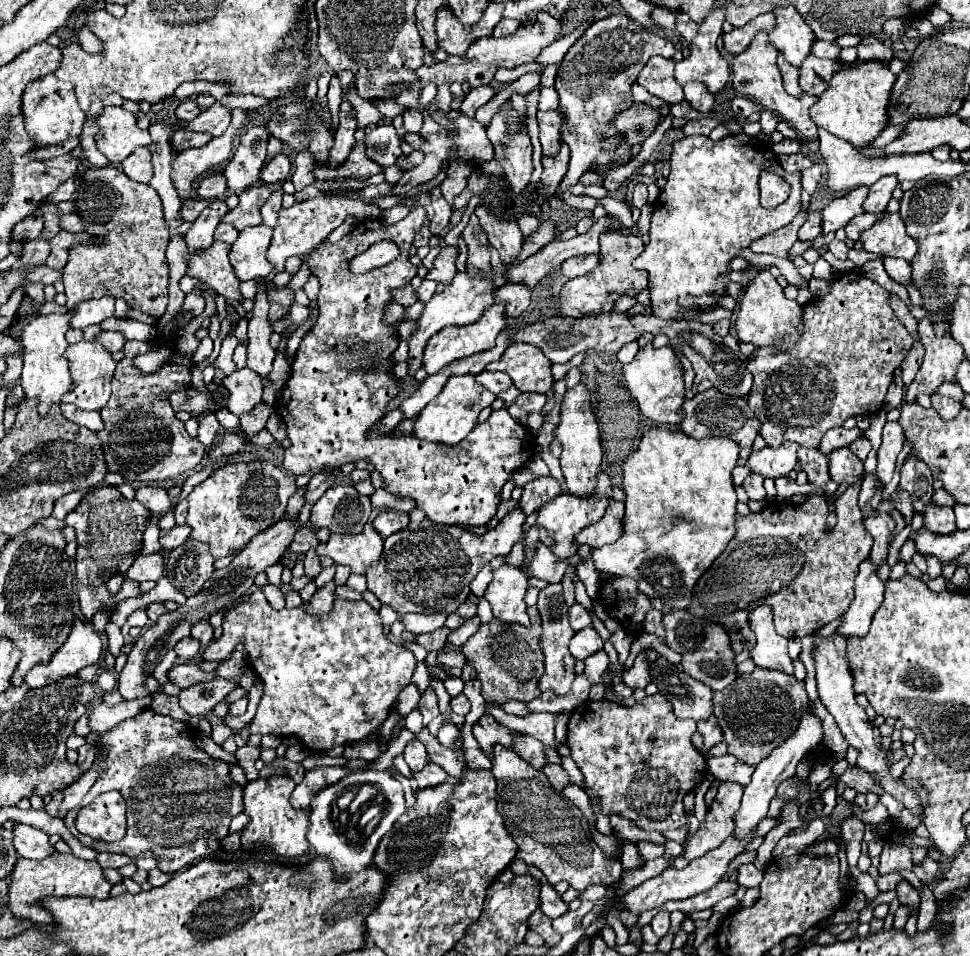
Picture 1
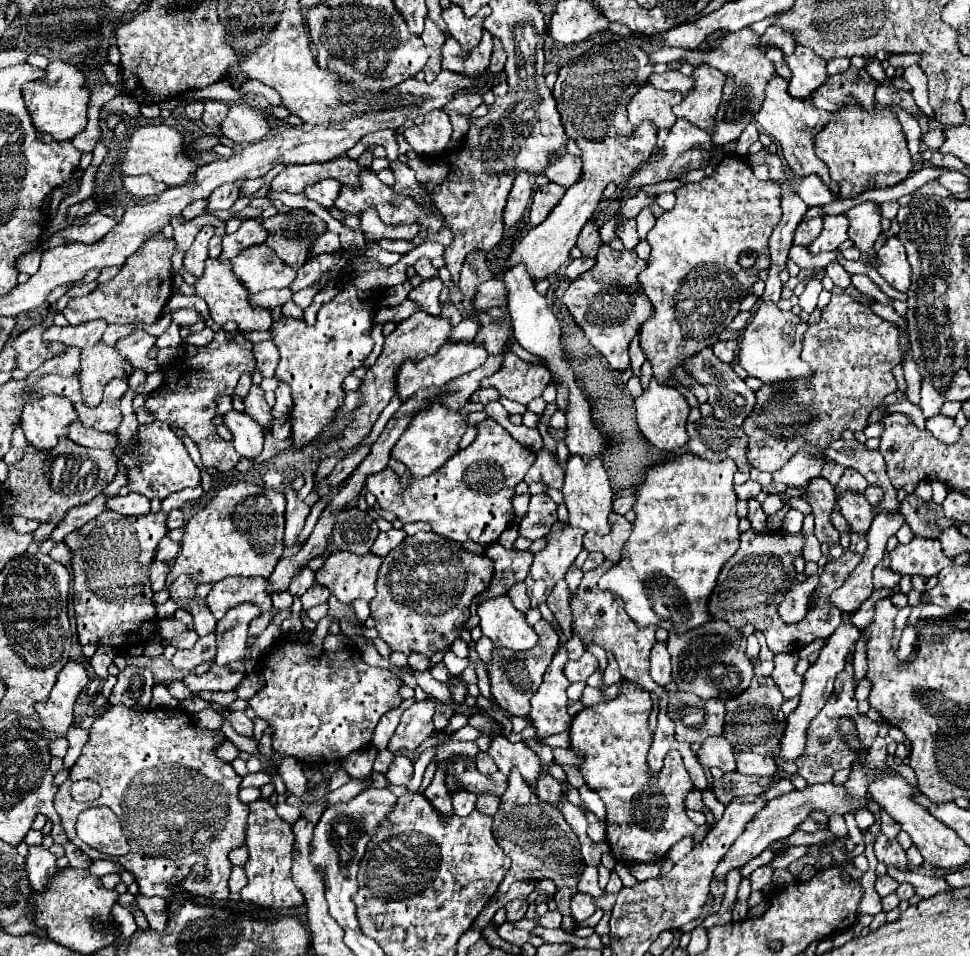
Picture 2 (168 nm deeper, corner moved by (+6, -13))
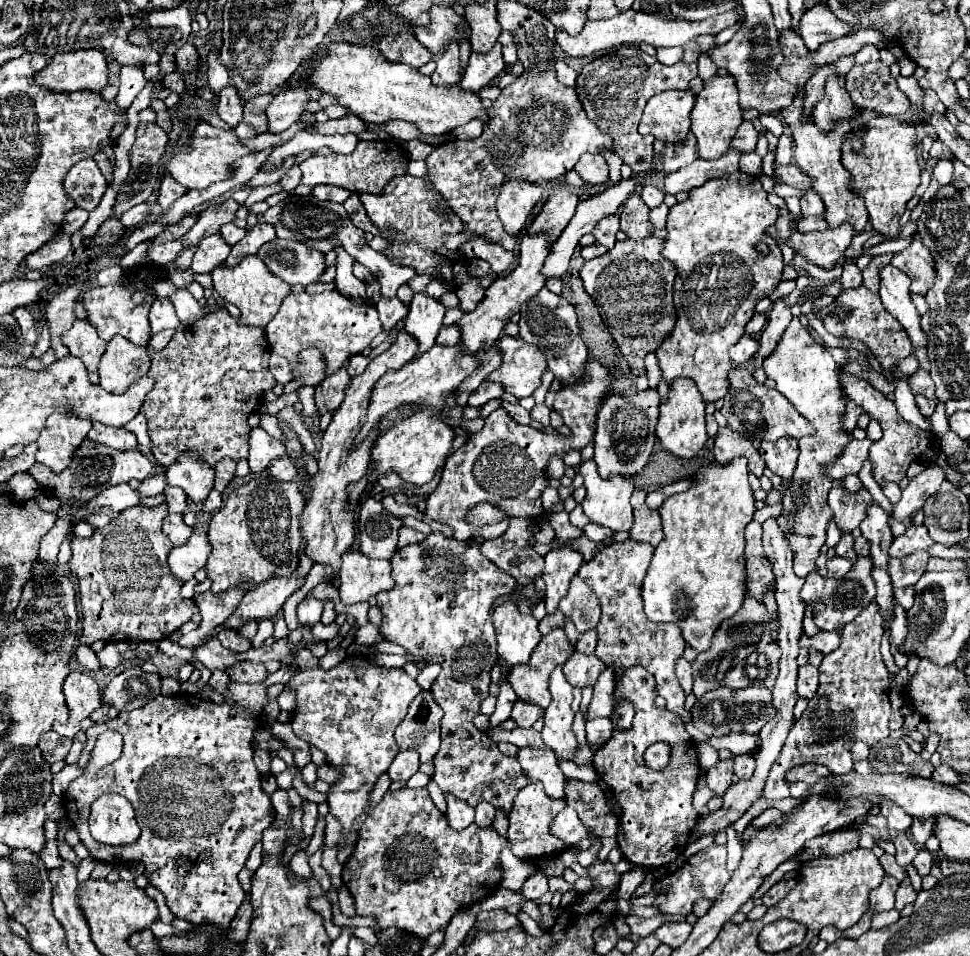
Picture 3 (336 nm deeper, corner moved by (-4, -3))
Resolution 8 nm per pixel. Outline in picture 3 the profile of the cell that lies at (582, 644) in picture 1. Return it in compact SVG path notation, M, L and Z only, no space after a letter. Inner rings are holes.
M577 651L563 665L563 671L569 677L569 683L581 689L587 685L595 685L603 669L605 669L605 663L601 659L597 659L595 655L585 655Z

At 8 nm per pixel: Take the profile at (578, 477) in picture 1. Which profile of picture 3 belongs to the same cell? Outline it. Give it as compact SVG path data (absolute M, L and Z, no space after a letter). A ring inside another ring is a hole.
M589 459L589 461L583 461L581 467L579 467L579 473L583 475L583 487L587 489L587 495L585 499L581 501L581 507L583 507L583 513L597 525L603 525L603 527L609 527L611 531L629 531L629 527L633 525L633 511L631 511L631 503L629 503L629 497L633 493L633 483L623 477L623 475L611 475L609 479L603 479L599 473L597 473L597 467L595 467L595 461Z

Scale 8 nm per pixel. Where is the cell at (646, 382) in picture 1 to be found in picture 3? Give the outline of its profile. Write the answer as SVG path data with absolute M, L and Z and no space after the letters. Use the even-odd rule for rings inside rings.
M675 379L669 385L667 401L659 405L659 421L657 421L657 437L661 439L661 445L671 451L677 457L691 459L699 453L703 443L707 441L705 431L705 401L701 399L695 383L691 379Z

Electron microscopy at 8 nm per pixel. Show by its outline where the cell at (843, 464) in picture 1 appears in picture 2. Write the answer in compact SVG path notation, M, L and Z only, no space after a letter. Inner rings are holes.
M853 491L843 493L841 497L837 497L837 507L845 517L845 521L849 523L851 533L859 533L859 535L867 533L875 513L863 493L853 493Z

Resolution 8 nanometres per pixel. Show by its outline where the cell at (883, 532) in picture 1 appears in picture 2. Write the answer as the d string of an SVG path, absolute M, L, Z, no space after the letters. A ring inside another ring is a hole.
M885 553L885 557L883 557L883 561L881 561L881 565L877 565L877 569L873 571L873 579L875 579L875 589L895 589L897 585L899 585L899 581L901 581L901 577L899 577L899 573L895 573L895 571L891 571L889 569L889 561L887 561L887 553Z

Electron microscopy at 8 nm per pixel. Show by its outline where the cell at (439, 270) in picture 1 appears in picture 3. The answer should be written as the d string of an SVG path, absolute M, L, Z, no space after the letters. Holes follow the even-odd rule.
M415 293L413 301L409 305L409 315L405 317L405 329L417 339L419 351L417 355L425 353L435 345L435 337L439 329L443 327L443 317L445 317L445 305L429 297L425 293Z

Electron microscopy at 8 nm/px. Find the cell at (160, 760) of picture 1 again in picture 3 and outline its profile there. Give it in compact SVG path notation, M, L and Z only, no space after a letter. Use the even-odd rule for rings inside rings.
M232 682L227 694L230 697L225 697L228 698L225 705L215 705L201 699L199 695L159 695L139 709L123 711L115 719L109 719L105 723L93 723L93 727L87 729L87 745L81 759L77 761L77 767L85 769L89 765L97 737L109 729L123 735L123 753L117 761L97 773L83 771L83 775L77 777L65 793L67 819L73 827L77 827L81 843L89 849L91 857L107 861L117 861L119 849L101 845L91 839L87 825L89 807L103 793L119 793L127 797L135 809L141 837L135 843L121 847L121 861L141 861L145 865L145 877L165 895L167 907L173 915L195 925L213 923L217 927L227 927L235 917L241 901L245 899L245 891L237 881L237 873L245 867L253 845L261 841L263 829L269 827L269 823L273 821L269 795L263 793L261 775L253 763L253 733L259 723L257 719L249 719L249 713L261 715L263 707L267 705L267 689L262 683ZM234 698L241 709L235 717L231 717L229 711L235 703Z

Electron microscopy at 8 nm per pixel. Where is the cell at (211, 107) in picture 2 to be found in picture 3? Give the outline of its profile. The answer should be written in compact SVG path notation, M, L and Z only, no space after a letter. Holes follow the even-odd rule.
M227 85L221 93L219 93L219 105L217 105L217 113L219 117L229 123L231 127L235 127L241 121L241 97L237 93L235 87Z

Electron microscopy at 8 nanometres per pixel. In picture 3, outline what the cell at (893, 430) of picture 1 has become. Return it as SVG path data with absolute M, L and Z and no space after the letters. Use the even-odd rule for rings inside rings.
M885 481L885 483L881 485L881 491L885 493L885 497L887 497L891 503L897 503L897 499L901 497L901 489L899 489L897 483L889 483L889 481Z

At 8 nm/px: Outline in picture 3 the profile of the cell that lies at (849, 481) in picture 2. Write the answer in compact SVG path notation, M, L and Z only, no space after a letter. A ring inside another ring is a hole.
M833 487L833 491L829 491L829 507L833 511L835 523L839 529L849 533L859 527L869 501L871 493L865 487L861 487L857 493L851 493L843 487Z

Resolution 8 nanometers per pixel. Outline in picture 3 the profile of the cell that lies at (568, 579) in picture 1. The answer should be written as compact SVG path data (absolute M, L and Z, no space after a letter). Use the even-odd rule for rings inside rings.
M577 575L571 579L569 591L561 599L559 609L563 611L565 617L569 617L575 623L575 627L577 627L579 633L595 629L597 619L601 615L597 597L593 597L593 593L589 591L589 587Z

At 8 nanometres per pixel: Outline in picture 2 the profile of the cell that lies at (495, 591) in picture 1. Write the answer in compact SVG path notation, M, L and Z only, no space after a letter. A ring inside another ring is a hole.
M507 595L489 599L477 607L481 631L495 647L527 651L537 645L537 633L527 625L525 613L517 611Z

